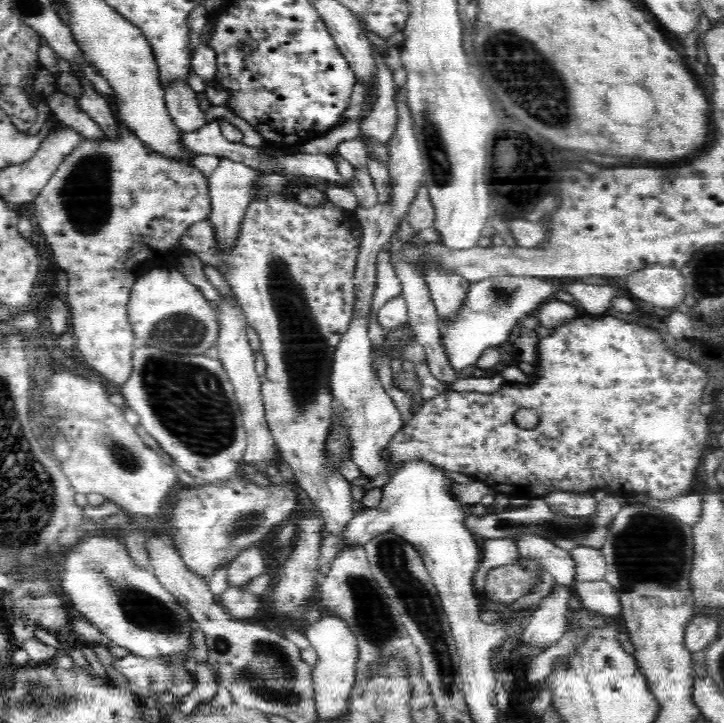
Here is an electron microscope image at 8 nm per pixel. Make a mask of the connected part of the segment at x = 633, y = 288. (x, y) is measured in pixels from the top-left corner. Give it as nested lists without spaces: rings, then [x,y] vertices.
[[[650,264],[630,272],[622,282],[637,299],[662,308],[674,308],[688,298],[684,275],[679,269],[663,264]]]

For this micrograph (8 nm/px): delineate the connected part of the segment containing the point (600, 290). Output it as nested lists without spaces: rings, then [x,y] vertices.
[[[571,279],[566,290],[572,294],[585,312],[593,315],[603,314],[611,307],[610,300],[614,300],[619,292],[608,285],[594,285]]]

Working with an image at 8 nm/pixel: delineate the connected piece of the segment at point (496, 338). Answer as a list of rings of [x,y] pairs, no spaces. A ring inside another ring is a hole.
[[[502,274],[502,276],[488,276],[484,280],[470,283],[460,308],[456,309],[451,317],[446,317],[444,321],[448,321],[448,324],[442,328],[442,341],[452,368],[462,370],[464,366],[472,366],[486,348],[500,346],[502,340],[508,340],[512,328],[516,328],[516,324],[524,318],[524,314],[538,310],[540,300],[548,300],[554,294],[556,294],[556,286],[538,277]]]

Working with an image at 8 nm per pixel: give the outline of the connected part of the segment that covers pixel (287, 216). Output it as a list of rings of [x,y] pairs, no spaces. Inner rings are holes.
[[[256,183],[253,184],[251,192],[256,195],[256,198],[245,208],[245,214],[240,222],[240,228],[237,229],[237,236],[231,242],[231,249],[227,251],[220,249],[218,237],[216,237],[215,225],[208,222],[208,219],[191,224],[190,228],[180,236],[178,247],[183,250],[188,250],[190,253],[194,253],[205,265],[214,266],[219,270],[231,287],[233,296],[236,297],[236,300],[240,303],[240,308],[244,311],[244,318],[248,321],[248,325],[258,333],[261,341],[261,350],[267,363],[267,373],[261,384],[261,394],[264,402],[265,419],[272,433],[272,440],[276,443],[275,448],[278,451],[280,460],[286,461],[288,465],[290,465],[290,468],[294,471],[294,476],[296,476],[300,484],[303,485],[307,502],[311,502],[317,514],[320,515],[320,518],[324,519],[325,528],[329,532],[339,533],[339,530],[344,528],[349,520],[352,520],[352,517],[358,510],[354,509],[354,505],[352,505],[354,504],[354,498],[352,497],[351,481],[346,480],[341,473],[336,471],[337,462],[333,460],[333,456],[331,456],[330,451],[328,451],[328,436],[330,436],[331,432],[334,410],[338,410],[338,408],[341,407],[333,398],[328,382],[330,382],[330,373],[332,371],[337,345],[342,341],[344,334],[346,334],[350,327],[350,320],[352,320],[352,314],[354,314],[354,272],[356,272],[360,238],[359,236],[355,236],[355,226],[350,222],[350,218],[346,218],[344,210],[340,210],[340,205],[328,206],[328,208],[324,208],[324,206],[302,206],[302,204],[298,203],[296,197],[294,197],[292,201],[286,200],[286,191],[274,194],[270,189],[258,187]]]

